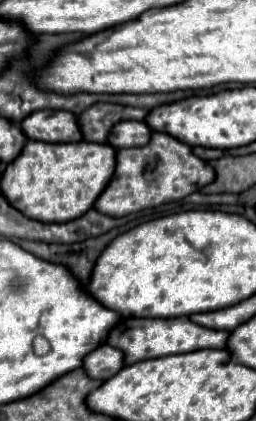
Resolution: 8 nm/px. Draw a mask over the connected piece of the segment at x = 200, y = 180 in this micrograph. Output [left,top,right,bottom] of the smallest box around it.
[94,132,214,218]

